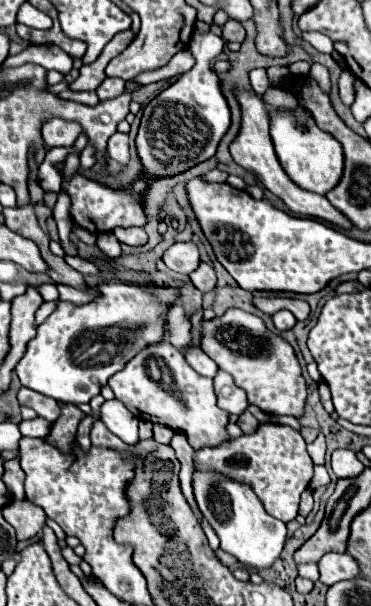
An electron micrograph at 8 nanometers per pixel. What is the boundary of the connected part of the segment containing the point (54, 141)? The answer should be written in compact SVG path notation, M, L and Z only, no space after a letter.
M53 118L53 120L47 120L47 124L43 124L41 134L49 148L51 146L71 148L73 142L77 140L77 136L81 134L81 126L75 122L65 122L61 118Z

